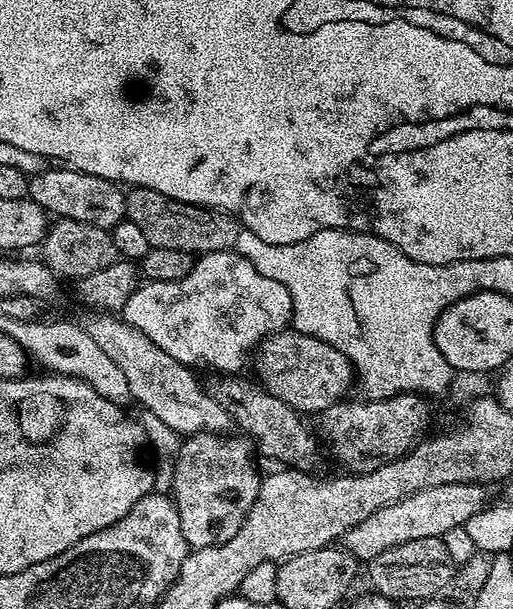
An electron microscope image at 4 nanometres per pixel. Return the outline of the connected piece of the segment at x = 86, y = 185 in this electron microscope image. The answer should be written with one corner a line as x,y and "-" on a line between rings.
54,166
46,172
39,172
28,181
27,199
33,200
38,206
42,206
45,212
62,220
73,220
74,222
86,222
90,226
114,229
126,218
126,192
115,180
98,178
94,174
78,172
67,166

